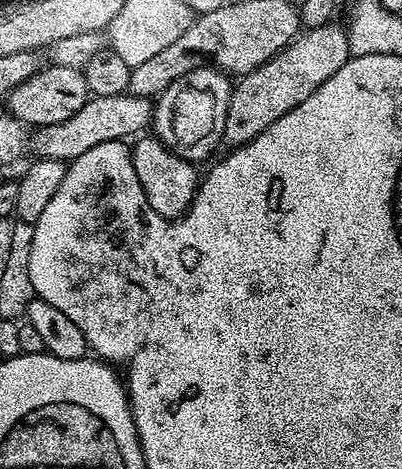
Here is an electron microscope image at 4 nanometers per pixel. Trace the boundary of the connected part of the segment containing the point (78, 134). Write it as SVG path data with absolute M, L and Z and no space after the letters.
M129 91L120 95L91 96L84 103L84 107L80 107L80 111L72 115L72 119L64 119L64 123L41 126L33 134L32 149L38 152L35 154L39 158L47 157L69 163L84 155L84 151L92 151L92 147L100 143L130 139L149 130L153 120L154 101L151 98Z

